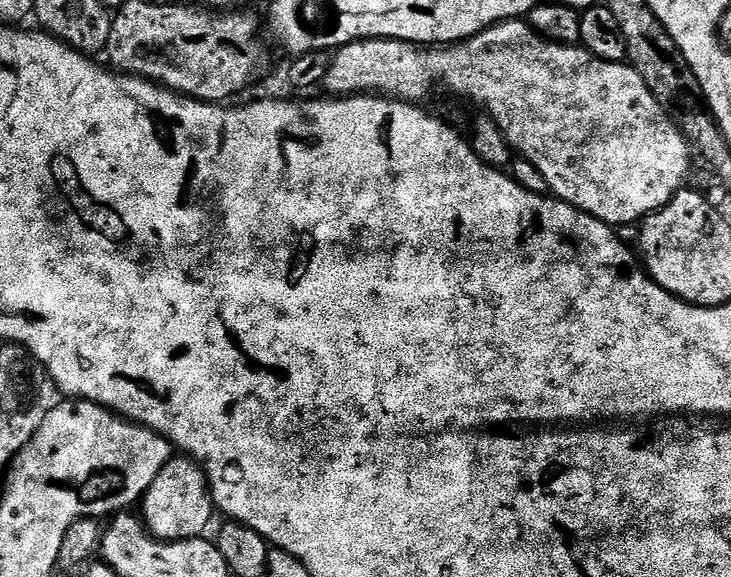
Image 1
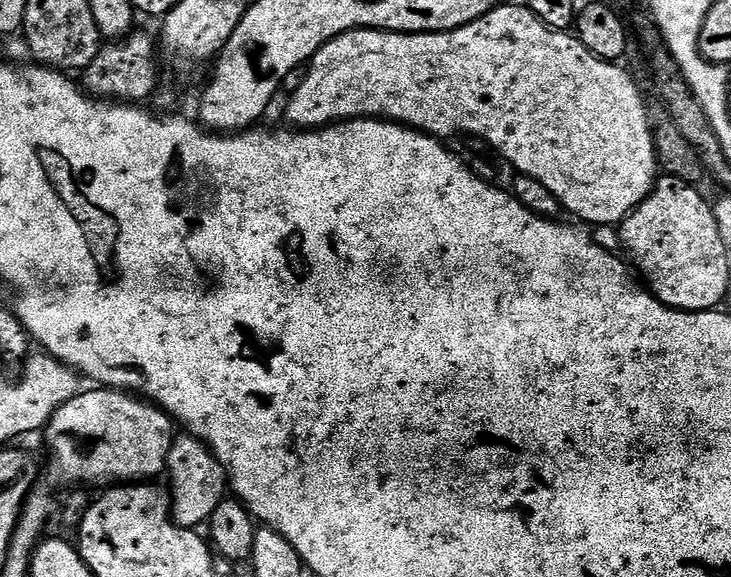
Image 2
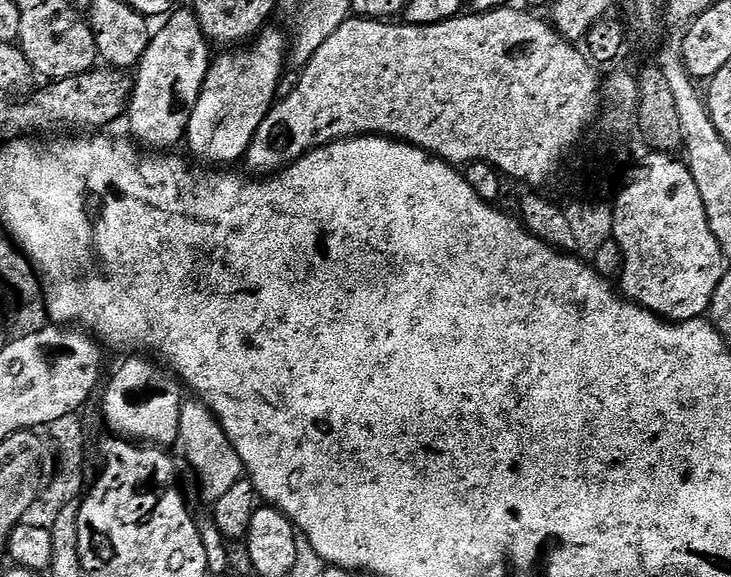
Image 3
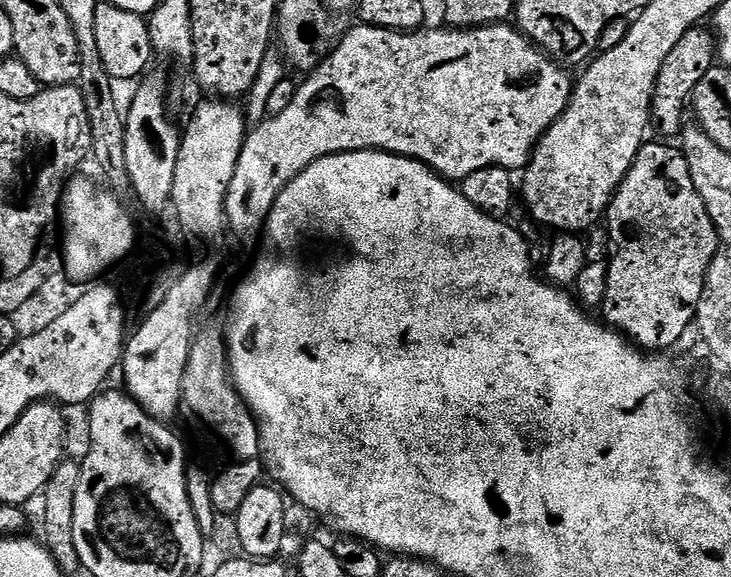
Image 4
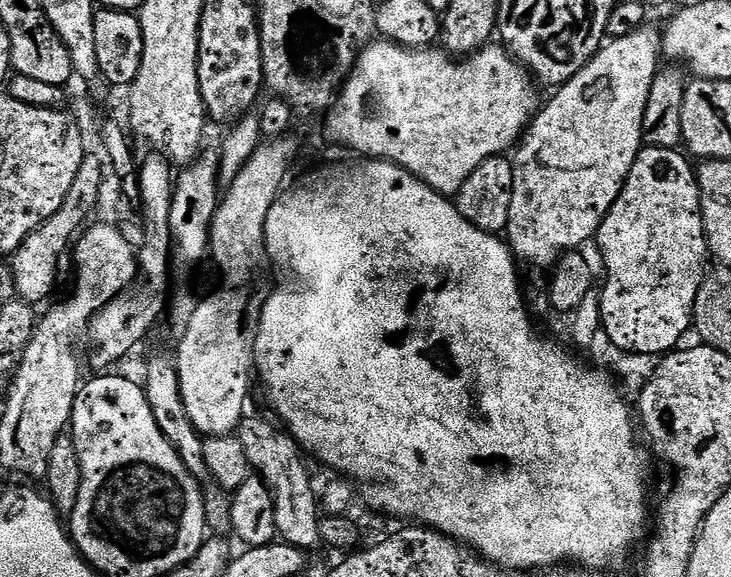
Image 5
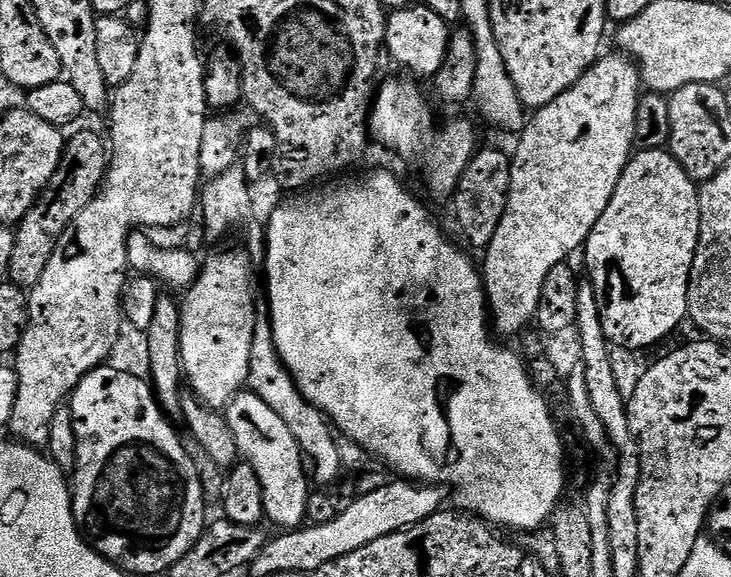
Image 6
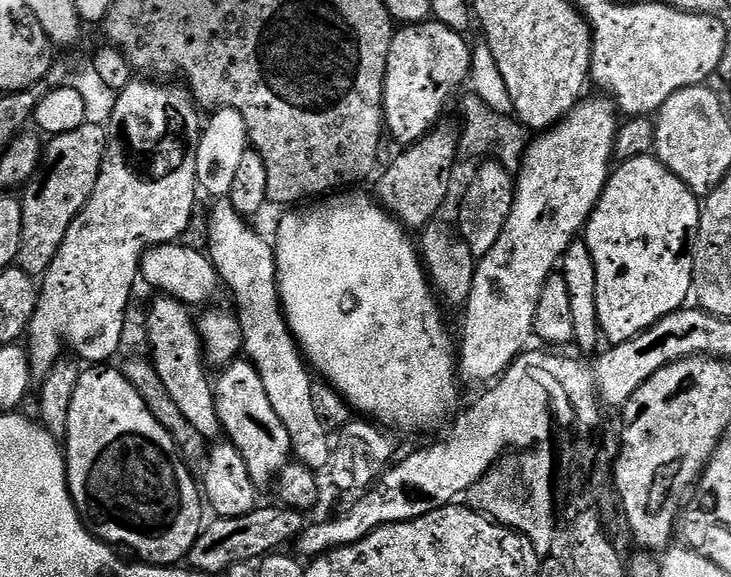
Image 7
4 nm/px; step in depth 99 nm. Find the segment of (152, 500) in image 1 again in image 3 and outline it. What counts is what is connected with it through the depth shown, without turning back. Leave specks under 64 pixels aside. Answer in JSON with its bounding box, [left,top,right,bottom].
[178,398,245,502]

